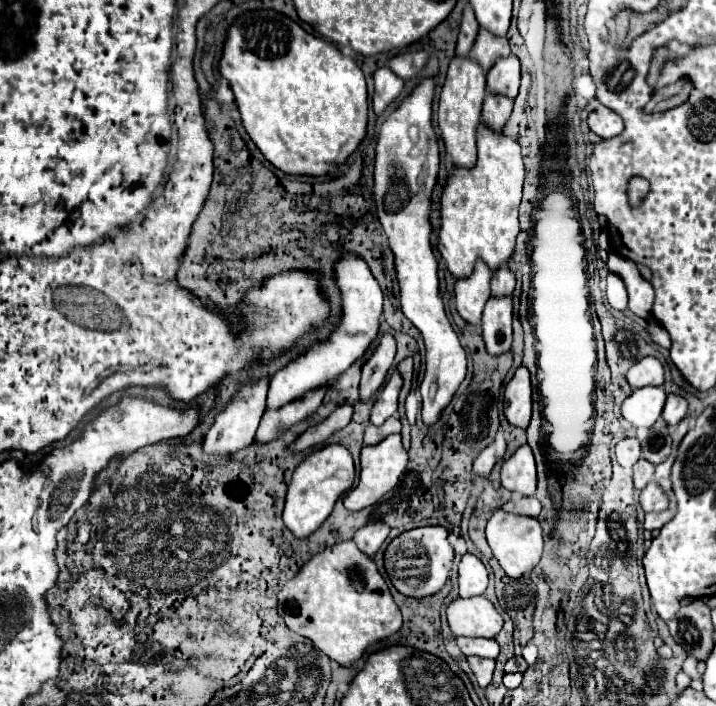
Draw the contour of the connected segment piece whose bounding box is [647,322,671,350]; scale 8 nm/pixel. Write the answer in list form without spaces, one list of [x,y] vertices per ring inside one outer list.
[[[651,322],[649,328],[647,328],[647,332],[649,332],[649,336],[651,336],[651,340],[653,340],[655,344],[659,344],[659,346],[663,346],[663,348],[669,350],[669,346],[671,346],[671,338],[669,338],[669,332],[667,332],[663,326]]]

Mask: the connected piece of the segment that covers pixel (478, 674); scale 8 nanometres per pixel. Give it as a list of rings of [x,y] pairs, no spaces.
[[[469,656],[467,660],[469,660],[469,666],[471,666],[479,686],[485,688],[491,682],[491,676],[493,676],[493,670],[495,670],[495,660],[481,658],[481,656]]]

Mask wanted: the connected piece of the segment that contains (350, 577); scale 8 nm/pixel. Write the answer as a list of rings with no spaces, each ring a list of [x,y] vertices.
[[[353,542],[327,546],[309,562],[305,562],[299,572],[289,582],[285,582],[281,592],[277,592],[277,610],[281,610],[281,618],[285,620],[289,630],[309,638],[315,648],[343,666],[359,660],[369,644],[395,634],[403,622],[401,612],[389,594],[389,586],[379,574],[375,562],[367,554],[361,554],[361,550],[357,550]]]

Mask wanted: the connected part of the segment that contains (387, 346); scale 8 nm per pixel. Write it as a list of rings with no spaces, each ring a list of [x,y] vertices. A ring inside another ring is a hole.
[[[381,334],[379,344],[373,352],[373,356],[363,366],[363,378],[361,378],[361,398],[371,398],[383,384],[385,374],[393,362],[395,356],[395,340],[391,334]]]

